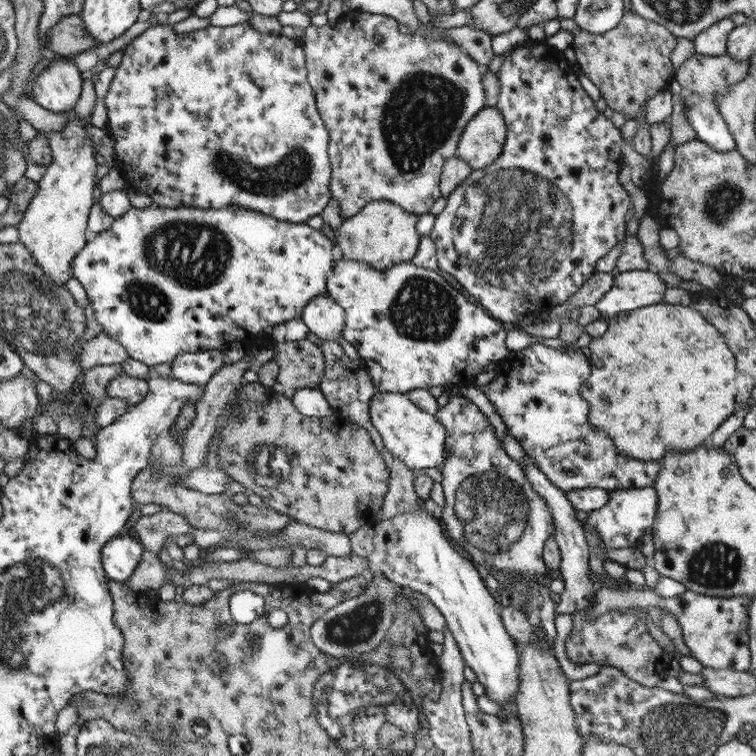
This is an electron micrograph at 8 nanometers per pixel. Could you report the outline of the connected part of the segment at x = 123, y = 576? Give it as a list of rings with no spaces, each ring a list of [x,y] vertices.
[[[133,535],[118,536],[102,548],[102,564],[110,580],[128,582],[142,560],[145,546]]]

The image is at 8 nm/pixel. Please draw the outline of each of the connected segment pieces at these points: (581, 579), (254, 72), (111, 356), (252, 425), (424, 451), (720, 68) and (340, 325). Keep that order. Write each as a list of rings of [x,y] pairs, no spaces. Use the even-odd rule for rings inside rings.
[[[525,453],[522,468],[528,482],[532,484],[532,488],[540,494],[540,498],[546,500],[546,506],[552,508],[552,520],[554,520],[554,528],[556,528],[555,539],[561,550],[562,560],[560,563],[560,571],[563,581],[566,584],[564,593],[560,596],[560,602],[556,605],[555,616],[560,614],[572,614],[580,609],[592,606],[596,600],[596,590],[592,587],[594,579],[589,564],[588,544],[584,527],[578,518],[576,518],[576,509],[566,499],[566,491],[558,488],[544,473],[540,472],[540,468],[536,467],[536,462]]]
[[[247,22],[234,26],[212,26],[185,34],[174,32],[166,25],[150,27],[135,37],[124,48],[121,63],[117,66],[109,90],[104,98],[108,109],[106,129],[114,139],[114,150],[128,189],[147,194],[158,207],[198,207],[203,209],[242,207],[274,217],[279,221],[305,223],[312,216],[318,216],[330,200],[330,160],[328,160],[328,130],[316,107],[314,89],[307,79],[304,66],[304,52],[294,39],[284,35],[268,35],[258,32]]]
[[[101,331],[93,340],[83,344],[80,365],[83,370],[86,370],[94,366],[123,364],[128,358],[129,355],[122,344]]]
[[[258,382],[243,383],[233,394],[233,400],[238,402],[238,414],[240,418],[233,420],[228,418],[232,415],[230,406],[226,406],[224,414],[220,415],[218,425],[218,441],[220,456],[218,461],[220,467],[236,482],[239,482],[249,491],[258,494],[263,502],[278,511],[292,517],[293,520],[302,524],[310,525],[333,533],[344,533],[349,535],[358,530],[362,525],[374,521],[378,512],[382,510],[382,504],[390,484],[390,472],[383,462],[382,456],[375,448],[370,433],[362,427],[343,419],[336,413],[330,417],[310,417],[298,412],[297,407],[286,395],[280,394],[275,388],[264,388]],[[282,448],[286,451],[291,461],[291,476],[280,485],[264,487],[256,483],[256,480],[246,469],[246,464],[251,468],[262,465],[264,468],[270,458],[278,462],[278,456],[272,454],[271,450]]]
[[[378,391],[370,401],[369,415],[386,450],[414,472],[422,468],[440,469],[446,463],[446,429],[436,415],[420,410],[406,394]]]
[[[694,53],[675,71],[676,80],[685,92],[698,93],[704,97],[728,91],[730,85],[739,84],[748,74],[750,58],[732,59],[730,55],[719,57]]]
[[[327,294],[316,296],[305,308],[301,320],[320,340],[337,340],[345,327],[344,310]]]

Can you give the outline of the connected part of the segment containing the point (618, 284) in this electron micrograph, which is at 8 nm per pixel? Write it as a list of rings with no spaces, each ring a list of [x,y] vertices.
[[[651,268],[622,271],[612,288],[595,304],[595,312],[606,316],[634,311],[660,303],[668,284]]]

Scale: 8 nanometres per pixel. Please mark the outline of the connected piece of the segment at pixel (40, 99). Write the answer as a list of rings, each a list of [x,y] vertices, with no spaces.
[[[56,58],[38,74],[32,90],[34,100],[43,108],[57,114],[68,114],[76,106],[82,88],[82,76],[76,63]]]

